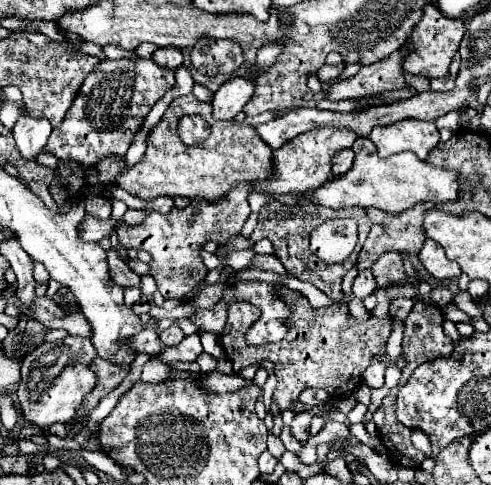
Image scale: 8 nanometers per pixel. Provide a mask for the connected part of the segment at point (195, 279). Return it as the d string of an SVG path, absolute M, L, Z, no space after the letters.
M245 182L245 184L235 186L235 190L227 194L227 198L221 198L215 204L193 200L183 210L173 208L169 214L151 212L145 218L145 222L139 226L125 226L125 224L119 226L117 228L119 244L125 248L147 250L151 254L149 274L155 278L163 298L183 298L207 276L207 268L199 254L201 248L207 242L217 242L219 246L223 246L227 240L231 240L233 236L241 232L243 224L247 222L251 214L251 208L247 202L249 190L251 186Z

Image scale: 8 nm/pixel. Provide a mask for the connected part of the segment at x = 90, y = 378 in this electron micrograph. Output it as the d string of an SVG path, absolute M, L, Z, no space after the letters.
M67 336L65 340L45 342L45 346L35 348L35 352L31 352L21 364L17 398L21 402L23 416L39 428L47 428L55 422L69 422L77 406L81 406L85 396L97 384L95 372L89 370L95 358L97 354L91 340L81 336Z

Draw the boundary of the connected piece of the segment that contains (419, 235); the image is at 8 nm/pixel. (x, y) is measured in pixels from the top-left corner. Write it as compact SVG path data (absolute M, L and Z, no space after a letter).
M419 204L399 216L393 216L385 226L373 226L363 244L363 250L359 252L357 268L371 268L373 262L389 250L419 254L423 242L427 240L423 232L423 212L427 210L427 206Z

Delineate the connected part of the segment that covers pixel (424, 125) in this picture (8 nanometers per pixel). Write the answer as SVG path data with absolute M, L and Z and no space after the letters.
M401 120L389 126L375 126L369 134L379 156L391 156L399 152L413 152L419 160L437 146L439 132L433 122L423 120Z

